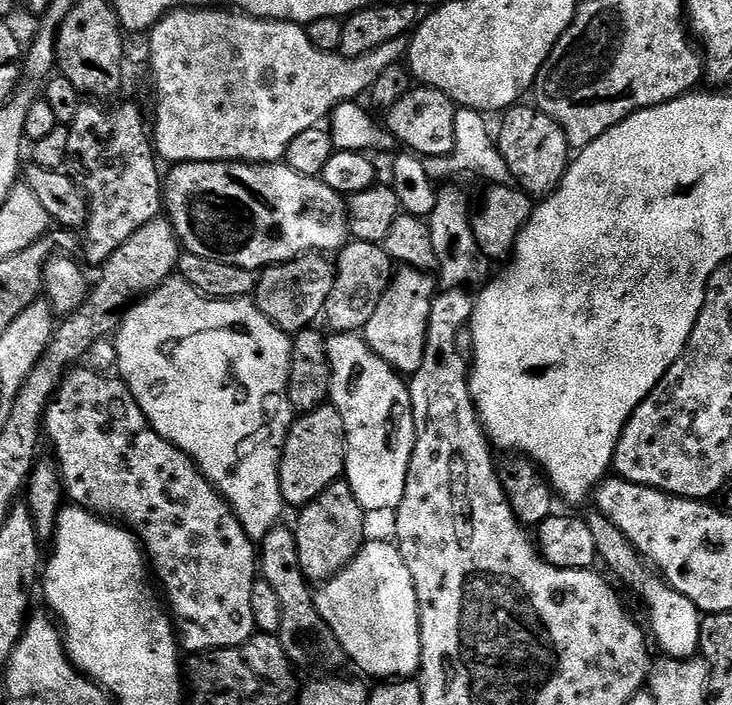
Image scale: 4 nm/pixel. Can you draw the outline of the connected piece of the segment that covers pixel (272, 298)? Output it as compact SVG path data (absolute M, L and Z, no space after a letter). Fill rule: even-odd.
M309 254L288 260L285 264L277 264L265 268L259 273L254 302L262 310L274 326L283 332L295 334L304 328L311 328L324 315L326 298L330 298L330 290L334 286L336 269L333 261L324 254Z

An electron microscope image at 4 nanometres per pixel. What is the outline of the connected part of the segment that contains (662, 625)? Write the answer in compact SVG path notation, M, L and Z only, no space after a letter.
M592 514L587 517L590 530L596 537L598 546L598 557L642 603L648 607L648 624L651 639L661 648L664 656L672 656L675 660L693 659L700 651L700 635L702 634L702 613L686 594L678 594L664 581L659 572L653 570L646 563L640 552L628 540L619 535L603 536L607 531L613 529L612 523L599 514Z

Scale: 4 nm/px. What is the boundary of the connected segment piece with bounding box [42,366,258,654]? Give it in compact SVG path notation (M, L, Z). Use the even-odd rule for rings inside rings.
M84 366L73 367L65 375L60 387L56 389L56 393L52 396L52 401L48 403L42 429L47 443L49 440L52 443L53 450L56 451L54 460L60 469L60 479L64 482L67 499L73 505L86 508L89 512L94 512L98 516L111 518L116 522L123 522L136 535L137 540L140 541L146 553L146 559L158 584L158 579L160 579L161 585L159 584L159 587L162 589L163 599L170 609L178 643L185 653L195 654L198 652L209 652L215 648L233 648L242 642L246 642L256 632L254 614L250 607L250 594L254 590L254 582L258 579L257 545L246 534L242 522L234 515L232 507L228 505L228 501L201 474L200 467L196 465L195 460L191 460L182 450L178 450L173 444L166 442L166 438L159 436L148 424L148 420L142 414L142 410L136 404L136 399L130 394L130 390L124 385L123 380L119 378L111 380L108 376L99 376L98 373L91 372L88 368L80 367Z

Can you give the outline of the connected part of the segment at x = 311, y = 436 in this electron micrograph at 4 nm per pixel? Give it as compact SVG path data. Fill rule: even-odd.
M331 406L315 408L293 419L284 452L280 456L280 489L285 505L303 506L317 500L344 475L344 423L342 414Z

